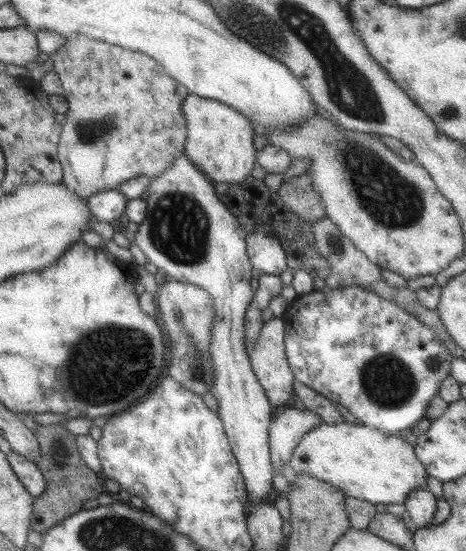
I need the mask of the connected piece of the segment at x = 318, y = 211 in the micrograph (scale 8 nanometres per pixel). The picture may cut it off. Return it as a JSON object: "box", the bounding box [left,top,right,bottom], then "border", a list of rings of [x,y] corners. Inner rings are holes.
{"box":[277,172,326,226],"border":[[[308,172],[283,180],[277,193],[289,211],[294,212],[311,226],[326,214],[321,198],[318,198],[318,194],[310,184]]]}

